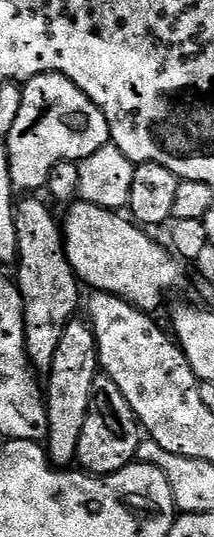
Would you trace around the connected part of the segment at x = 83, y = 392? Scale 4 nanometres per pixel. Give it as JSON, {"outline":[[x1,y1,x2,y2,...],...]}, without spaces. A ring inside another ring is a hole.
{"outline":[[71,319,63,326,48,376,50,376,50,382,44,385,44,400,50,430,44,442,44,448,51,465,70,467,75,464,80,431,84,429,84,419,88,415,92,404,92,394,95,392,93,389,96,389,96,382,100,377,98,344,94,330,85,320]]}

